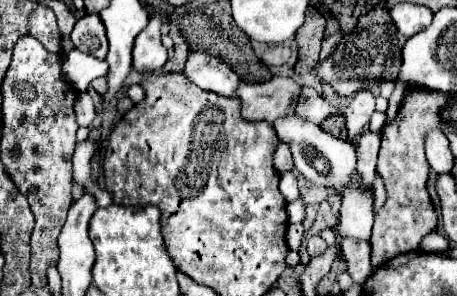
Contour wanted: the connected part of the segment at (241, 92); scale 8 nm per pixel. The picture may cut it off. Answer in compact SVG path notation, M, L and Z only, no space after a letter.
M275 76L260 85L238 83L234 97L242 105L244 121L266 121L272 125L280 115L295 112L300 92L300 86L292 78Z

